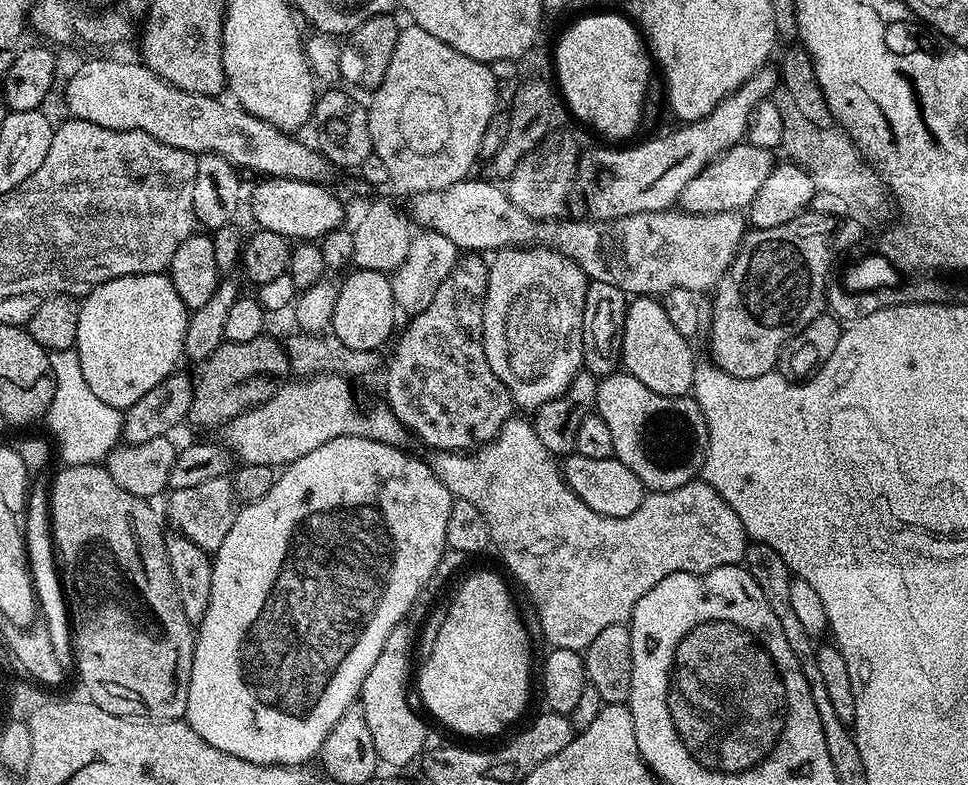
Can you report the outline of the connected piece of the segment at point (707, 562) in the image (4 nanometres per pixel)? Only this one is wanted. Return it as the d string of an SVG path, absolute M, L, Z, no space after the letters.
M513 418L507 420L501 426L496 437L467 454L464 452L436 452L434 458L436 460L431 461L434 474L450 489L453 497L478 506L482 518L486 518L489 541L494 545L494 548L496 544L501 558L504 559L505 566L512 571L513 577L511 576L511 579L513 581L516 579L528 591L529 598L536 603L536 616L540 619L540 632L544 635L545 642L552 648L583 653L584 649L590 646L590 642L594 642L594 638L598 638L598 634L602 634L602 630L606 630L606 626L628 624L631 621L632 611L638 602L638 598L642 598L642 594L654 590L654 586L658 586L658 582L662 582L662 578L670 578L670 574L709 572L727 564L740 564L745 559L746 537L742 522L738 522L738 514L734 514L734 510L730 510L730 506L726 506L723 498L703 478L692 480L686 486L678 486L678 490L670 490L669 492L649 491L645 495L642 506L638 506L638 510L634 510L634 514L630 514L626 518L603 516L594 510L590 510L590 506L586 506L586 502L582 502L582 498L578 498L578 494L574 494L574 490L568 488L568 483L564 481L564 473L557 457L553 456L550 450L546 450L546 446L542 446L538 434L534 434L534 426L527 419Z

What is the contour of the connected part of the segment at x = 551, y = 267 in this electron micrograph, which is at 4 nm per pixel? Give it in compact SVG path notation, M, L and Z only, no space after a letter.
M506 248L497 251L491 257L488 264L488 289L484 299L484 317L482 318L482 330L484 331L484 349L486 350L486 362L490 362L490 370L498 374L498 378L510 390L513 405L529 410L541 408L546 402L558 398L570 386L570 382L580 373L583 365L583 307L585 305L586 290L589 279L584 271L570 258L558 254L549 248Z

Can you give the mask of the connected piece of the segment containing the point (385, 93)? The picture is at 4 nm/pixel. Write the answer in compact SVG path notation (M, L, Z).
M417 24L401 27L390 66L367 105L372 151L382 158L391 187L415 194L469 179L468 171L480 156L482 134L498 110L492 72L489 65L458 54Z

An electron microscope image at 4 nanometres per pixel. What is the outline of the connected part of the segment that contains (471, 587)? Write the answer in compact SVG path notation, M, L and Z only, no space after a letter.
M472 572L469 574L468 577L465 578L464 581L461 582L460 585L456 588L456 593L452 596L452 601L448 604L448 613L444 616L444 621L440 624L440 629L436 632L436 637L432 640L432 649L428 652L428 657L424 660L424 665L419 665L418 668L418 676L420 672L420 700L422 703L425 704L426 707L429 708L430 711L432 711L432 716L436 720L441 720L442 723L445 724L448 728L453 728L456 732L461 732L464 736L496 736L499 734L500 731L503 730L503 728L508 728L511 726L512 723L515 722L516 719L519 718L520 715L524 712L524 707L528 704L528 687L531 686L531 684L534 684L534 672L532 676L532 644L530 641L528 641L528 628L526 625L524 625L524 620L522 617L520 617L520 612L518 609L516 609L516 604L514 601L512 601L512 592L510 589L508 589L509 581L505 579L503 580L502 577L499 576L496 572Z

